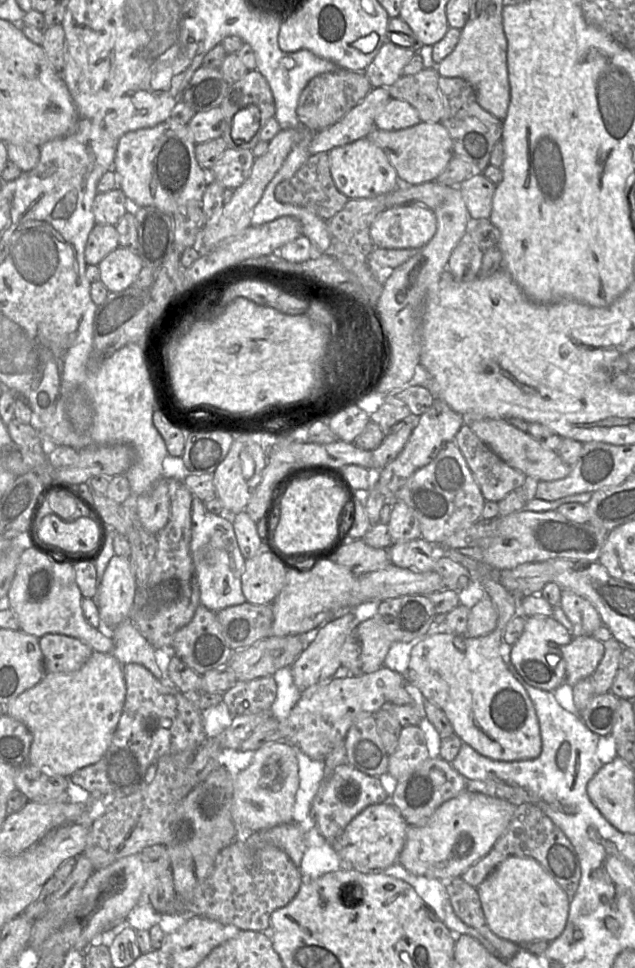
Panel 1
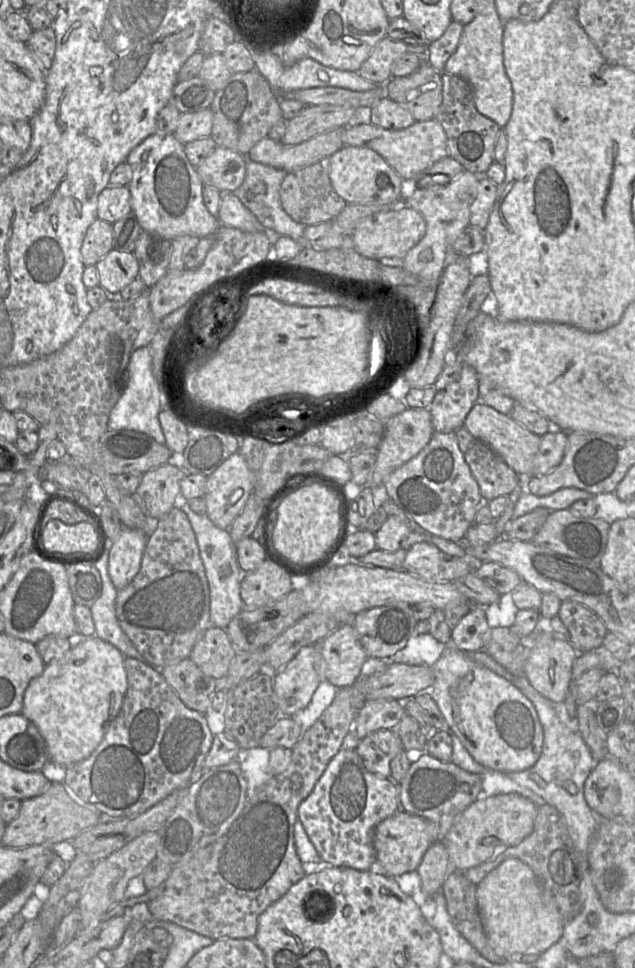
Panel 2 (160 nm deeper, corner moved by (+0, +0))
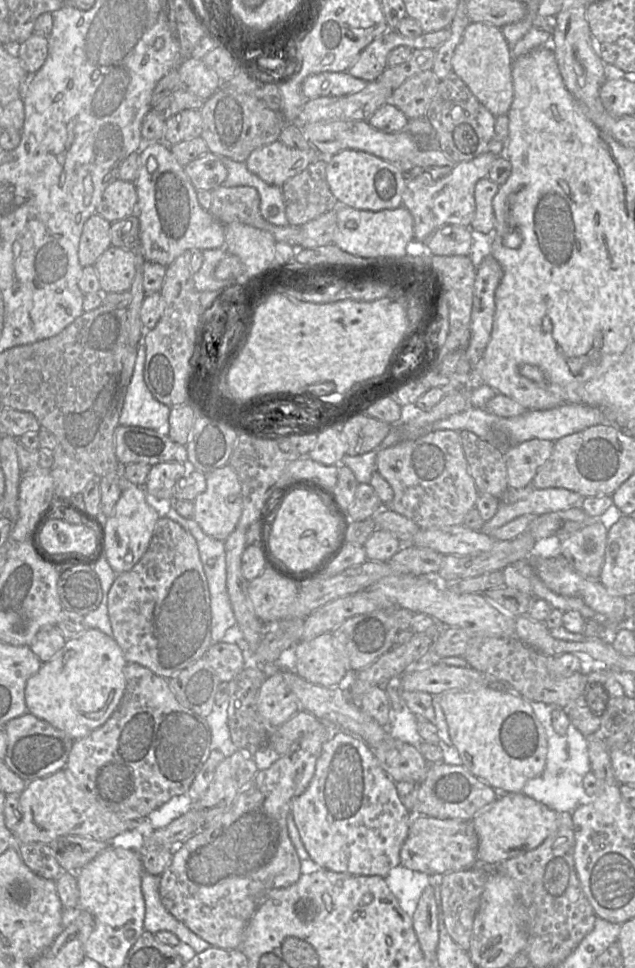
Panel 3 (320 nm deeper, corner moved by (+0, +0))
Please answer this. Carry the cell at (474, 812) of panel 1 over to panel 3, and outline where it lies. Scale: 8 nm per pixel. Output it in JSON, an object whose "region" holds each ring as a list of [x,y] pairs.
{"region":[[[501,794],[472,823],[478,836],[478,865],[495,866],[540,846],[558,827],[558,813],[524,794]]]}

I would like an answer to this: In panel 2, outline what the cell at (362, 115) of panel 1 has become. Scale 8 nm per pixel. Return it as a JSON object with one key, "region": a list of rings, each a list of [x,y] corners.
{"region":[[[334,128],[292,146],[265,137],[251,148],[247,157],[286,172],[297,171],[341,149],[344,146],[342,132],[343,128]]]}

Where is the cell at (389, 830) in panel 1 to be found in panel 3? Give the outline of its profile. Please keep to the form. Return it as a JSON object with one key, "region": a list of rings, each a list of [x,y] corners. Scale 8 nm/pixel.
{"region":[[[413,816],[409,832],[400,850],[400,865],[433,877],[434,882],[445,874],[468,870],[479,862],[478,836],[472,821]]]}

